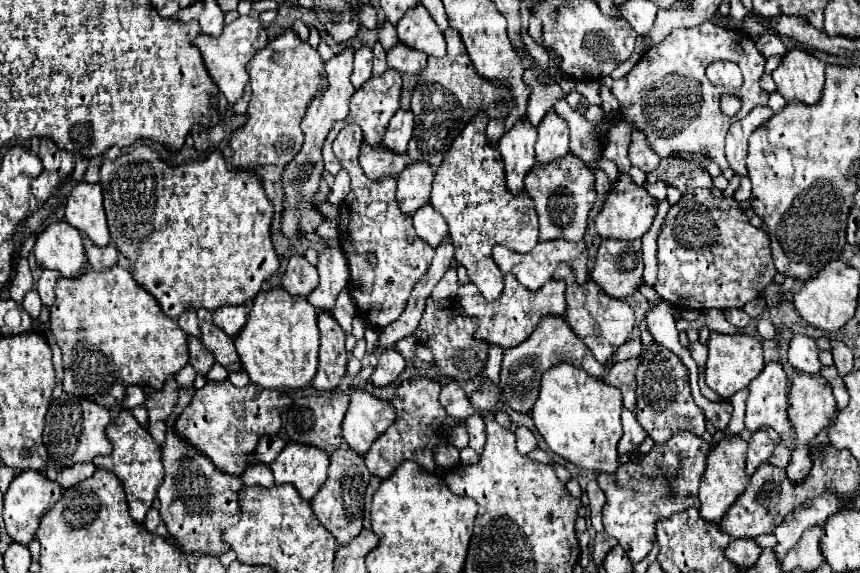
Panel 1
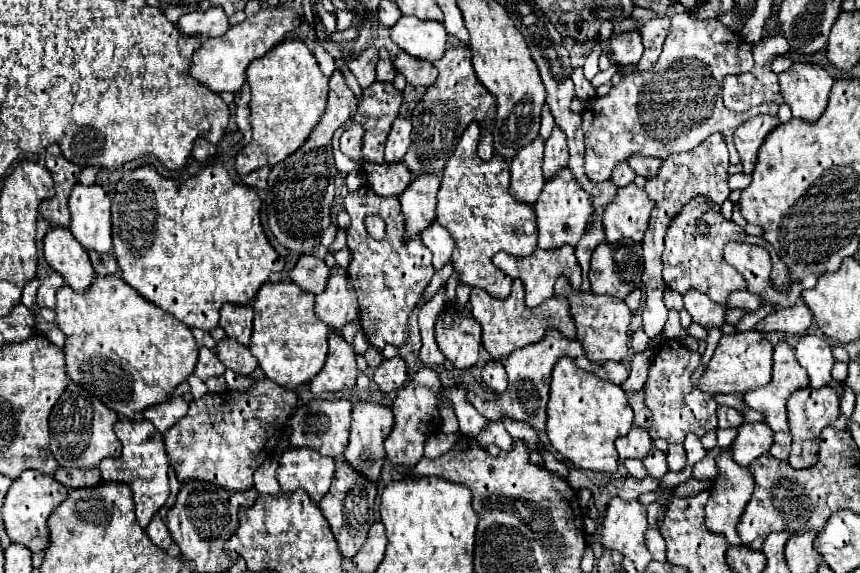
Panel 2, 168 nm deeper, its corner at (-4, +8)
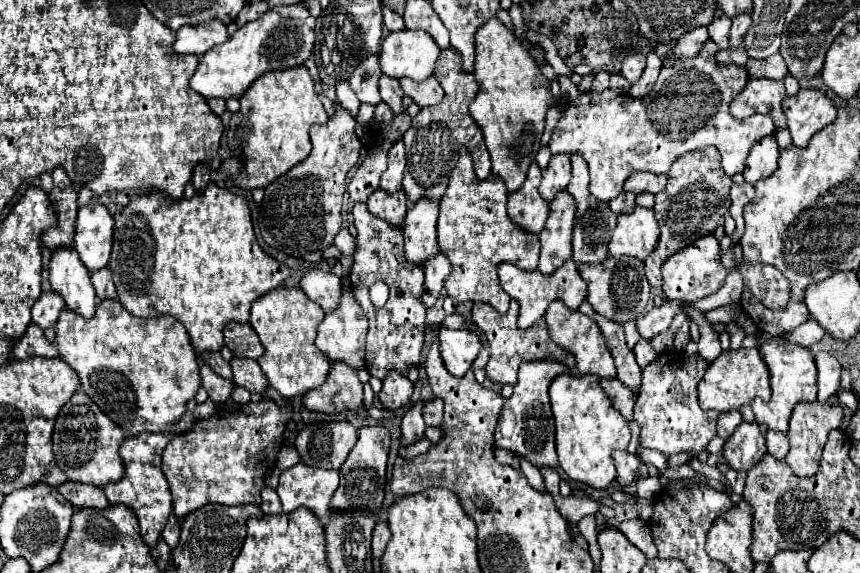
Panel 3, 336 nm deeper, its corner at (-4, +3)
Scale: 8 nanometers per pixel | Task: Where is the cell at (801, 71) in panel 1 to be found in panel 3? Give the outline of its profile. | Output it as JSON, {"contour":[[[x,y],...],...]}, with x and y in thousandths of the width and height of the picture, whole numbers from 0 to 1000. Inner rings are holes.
{"contour":[[[930,154],[926,168],[914,168],[909,192],[916,206],[923,255],[937,255],[951,227],[972,206],[970,178],[951,154]]]}

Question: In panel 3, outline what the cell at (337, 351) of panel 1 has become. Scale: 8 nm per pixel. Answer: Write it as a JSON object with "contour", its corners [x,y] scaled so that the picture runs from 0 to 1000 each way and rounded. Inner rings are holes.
{"contour":[[[388,628],[379,667],[353,688],[353,709],[365,719],[412,716],[421,705],[421,670],[412,642]]]}

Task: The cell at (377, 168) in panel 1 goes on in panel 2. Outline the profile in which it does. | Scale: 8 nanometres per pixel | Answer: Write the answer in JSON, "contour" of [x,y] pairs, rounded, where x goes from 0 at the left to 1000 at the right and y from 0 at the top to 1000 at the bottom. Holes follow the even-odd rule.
{"contour":[[[428,284],[423,298],[428,305],[428,323],[442,344],[463,344],[479,319],[479,302],[470,291],[470,284],[458,288]]]}

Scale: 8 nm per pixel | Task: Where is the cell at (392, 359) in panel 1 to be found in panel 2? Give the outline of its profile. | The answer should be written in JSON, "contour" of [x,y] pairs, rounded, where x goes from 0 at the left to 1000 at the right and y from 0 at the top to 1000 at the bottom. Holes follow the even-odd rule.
{"contour":[[[467,623],[451,627],[442,634],[442,640],[435,647],[435,665],[444,686],[463,682],[472,668],[472,661],[472,634]]]}

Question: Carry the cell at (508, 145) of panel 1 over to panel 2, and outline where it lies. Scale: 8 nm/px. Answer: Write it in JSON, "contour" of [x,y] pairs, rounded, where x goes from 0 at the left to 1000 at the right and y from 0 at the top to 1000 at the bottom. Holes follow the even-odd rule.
{"contour":[[[626,239],[616,253],[607,257],[605,267],[595,277],[593,288],[593,340],[614,358],[623,358],[630,323],[633,323],[633,305],[630,305],[630,271],[633,271],[633,246]]]}

